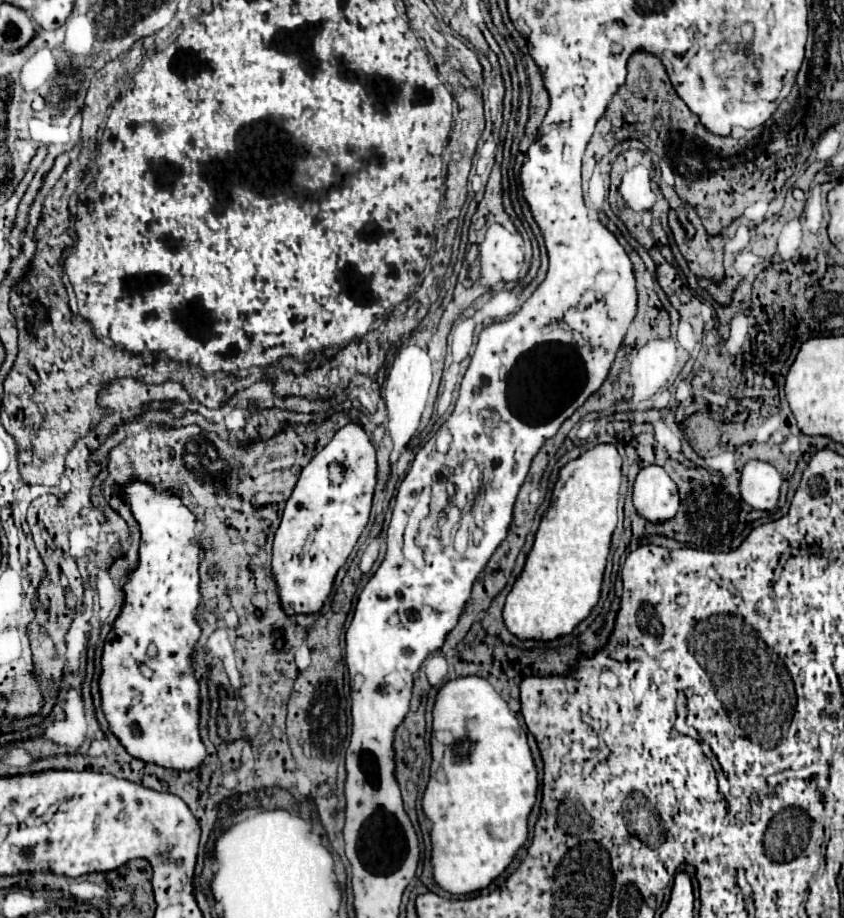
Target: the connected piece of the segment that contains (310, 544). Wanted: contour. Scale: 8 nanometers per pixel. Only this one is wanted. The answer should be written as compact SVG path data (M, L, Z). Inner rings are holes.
M355 423L339 429L323 451L303 467L299 481L285 503L281 525L273 541L271 571L285 615L311 615L323 609L337 571L345 565L369 521L375 483L375 447L371 445L365 429ZM331 463L341 463L345 467L345 475L337 485L333 485L329 477Z

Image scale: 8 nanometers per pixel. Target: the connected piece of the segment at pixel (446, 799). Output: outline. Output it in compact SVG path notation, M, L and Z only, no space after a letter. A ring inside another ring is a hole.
M461 677L461 679L453 679L449 683L443 685L443 689L439 691L437 699L435 699L435 707L433 707L433 737L431 737L431 755L433 755L433 763L431 763L431 777L425 789L425 797L423 797L423 811L425 815L433 821L433 829L431 829L431 843L433 843L433 853L431 853L431 863L433 863L433 875L435 881L449 893L453 895L467 895L473 891L481 891L487 885L491 885L507 867L509 863L515 859L517 851L527 843L529 839L529 813L537 801L537 767L535 761L531 757L531 749L527 743L527 733L521 729L517 717L511 717L511 709L507 707L507 703L499 697L499 693L491 687L489 681L481 679L481 677Z

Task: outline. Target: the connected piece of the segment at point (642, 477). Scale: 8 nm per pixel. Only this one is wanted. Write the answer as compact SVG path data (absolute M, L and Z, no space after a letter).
M651 465L639 471L633 485L633 505L651 523L663 523L675 517L679 509L677 485L663 467Z

